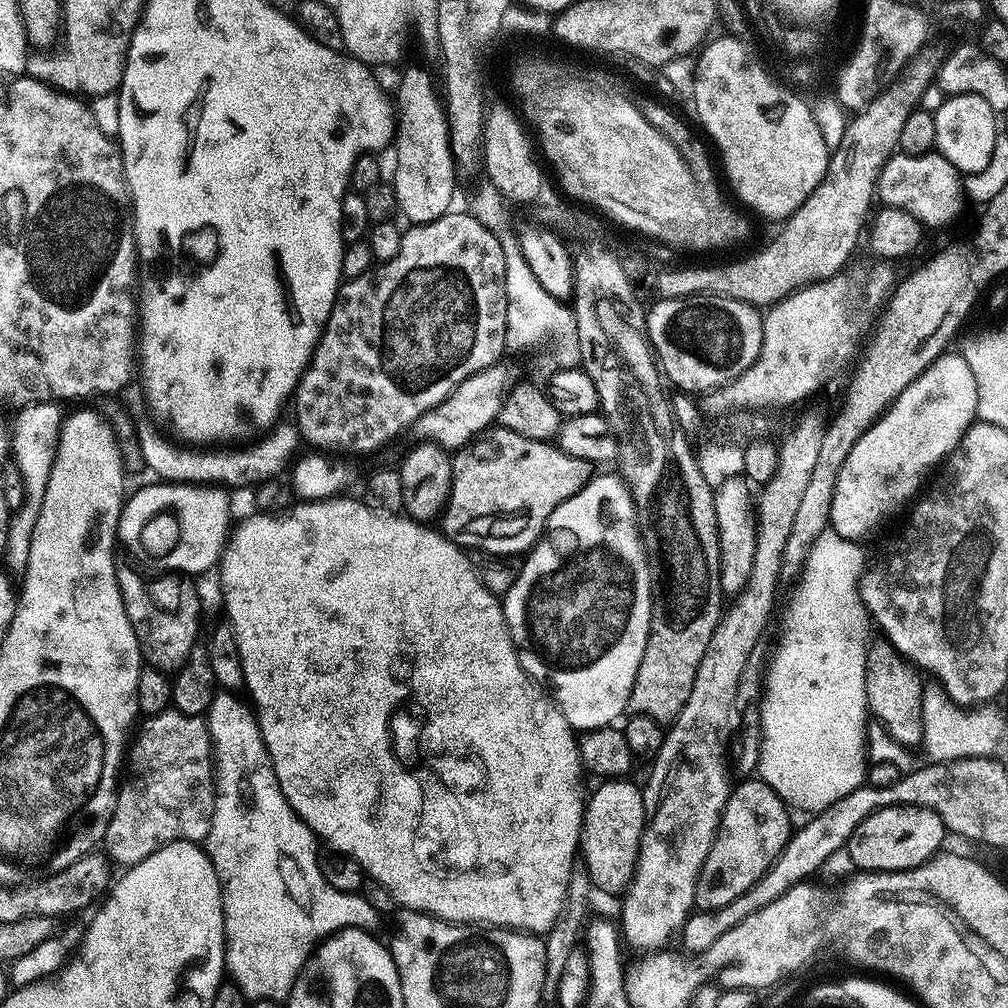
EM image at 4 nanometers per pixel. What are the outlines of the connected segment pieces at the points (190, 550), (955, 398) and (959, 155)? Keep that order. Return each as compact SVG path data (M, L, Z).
M153 482L140 488L132 497L123 501L118 525L118 540L130 551L144 548L144 552L157 564L160 570L175 570L180 574L204 572L207 568L215 569L220 563L220 554L230 535L228 524L228 496L220 486L197 486L188 483Z
M927 368L898 394L887 411L861 433L842 463L829 512L831 531L860 542L883 520L909 507L910 501L921 491L924 471L935 469L948 457L977 419L977 379L974 374L934 374L934 370Z
M974 94L950 96L944 105L934 114L935 151L943 155L961 174L978 173L986 170L994 154L998 114L986 102Z

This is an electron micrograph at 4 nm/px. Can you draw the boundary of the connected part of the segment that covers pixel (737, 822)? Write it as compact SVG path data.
M744 778L741 784L731 789L724 813L720 816L720 827L716 829L716 837L710 846L710 854L702 862L702 870L696 883L695 907L700 910L715 910L734 902L740 895L745 895L758 881L767 874L768 869L782 855L788 844L789 837L794 832L790 809L783 800L770 790L770 786L759 778Z

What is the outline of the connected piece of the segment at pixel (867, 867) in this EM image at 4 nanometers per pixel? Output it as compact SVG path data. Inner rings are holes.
M896 804L870 813L846 845L846 853L862 872L901 872L917 868L941 851L945 824L932 809L918 805Z

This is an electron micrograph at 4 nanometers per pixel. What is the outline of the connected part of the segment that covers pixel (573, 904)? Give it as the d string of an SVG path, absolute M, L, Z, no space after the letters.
M578 858L572 863L570 868L570 882L567 883L567 898L564 900L563 910L557 918L555 925L546 934L546 978L543 979L541 999L543 1001L555 1001L558 990L558 982L561 981L563 967L573 949L577 947L578 934L583 931L587 914L590 911L595 917L601 919L614 920L619 917L623 908L623 901L617 893L610 893L598 887L590 878L589 866L582 858Z

